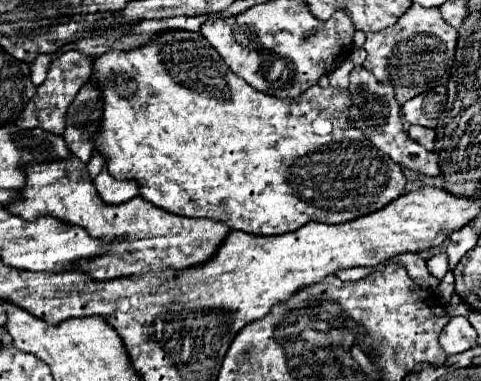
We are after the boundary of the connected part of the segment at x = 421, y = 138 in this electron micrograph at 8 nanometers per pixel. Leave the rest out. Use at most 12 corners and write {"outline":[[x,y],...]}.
{"outline":[[419,125],[409,127],[409,137],[433,149],[435,131]]}

